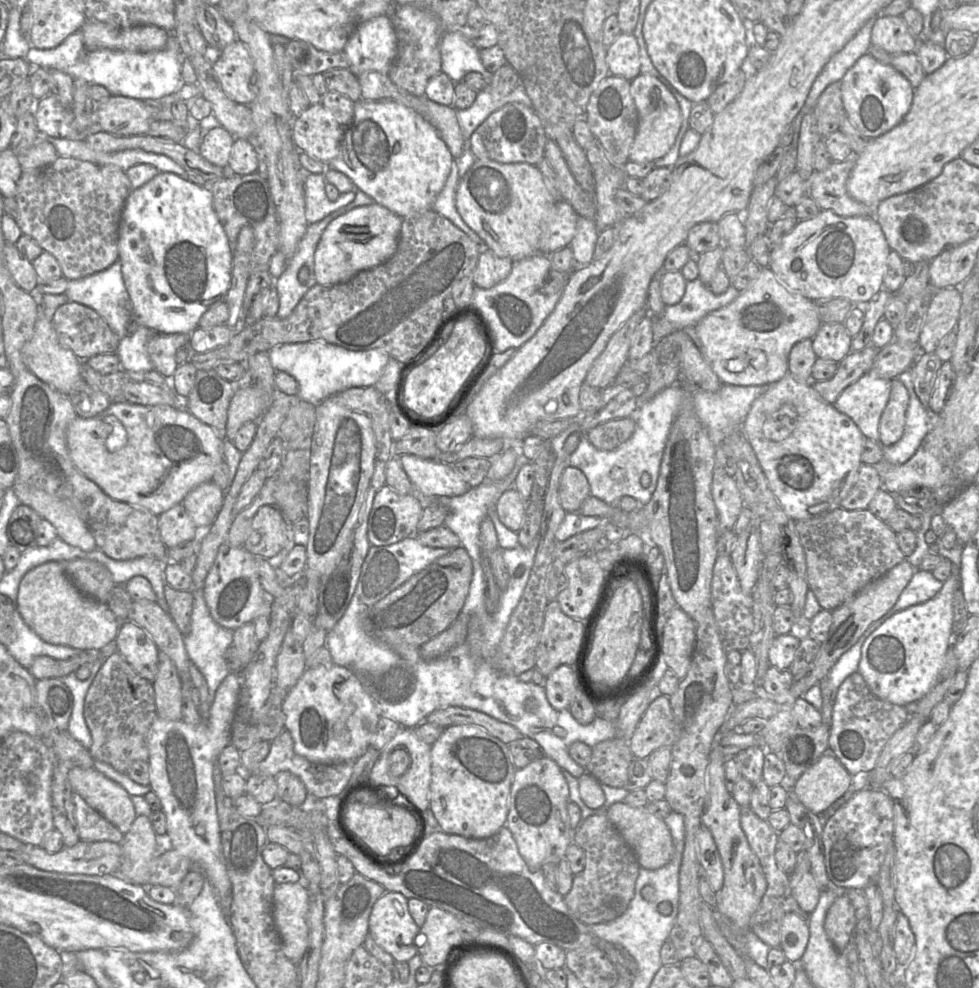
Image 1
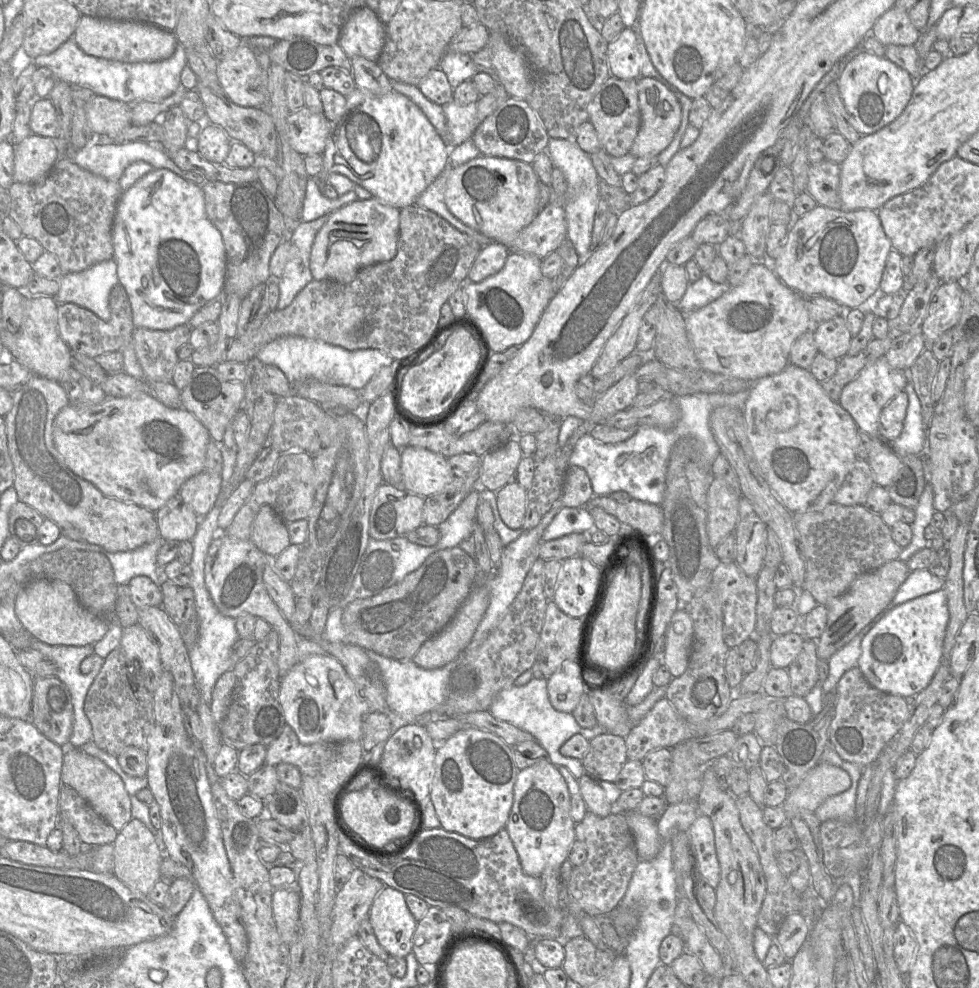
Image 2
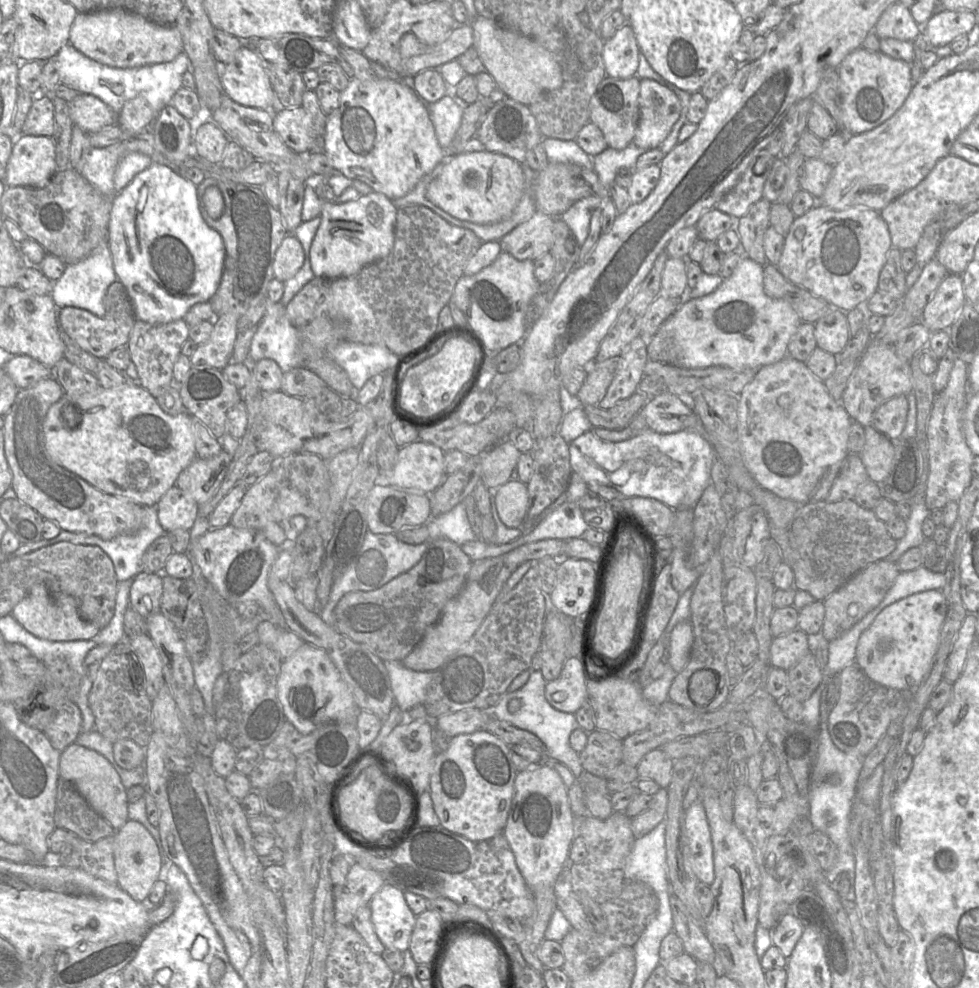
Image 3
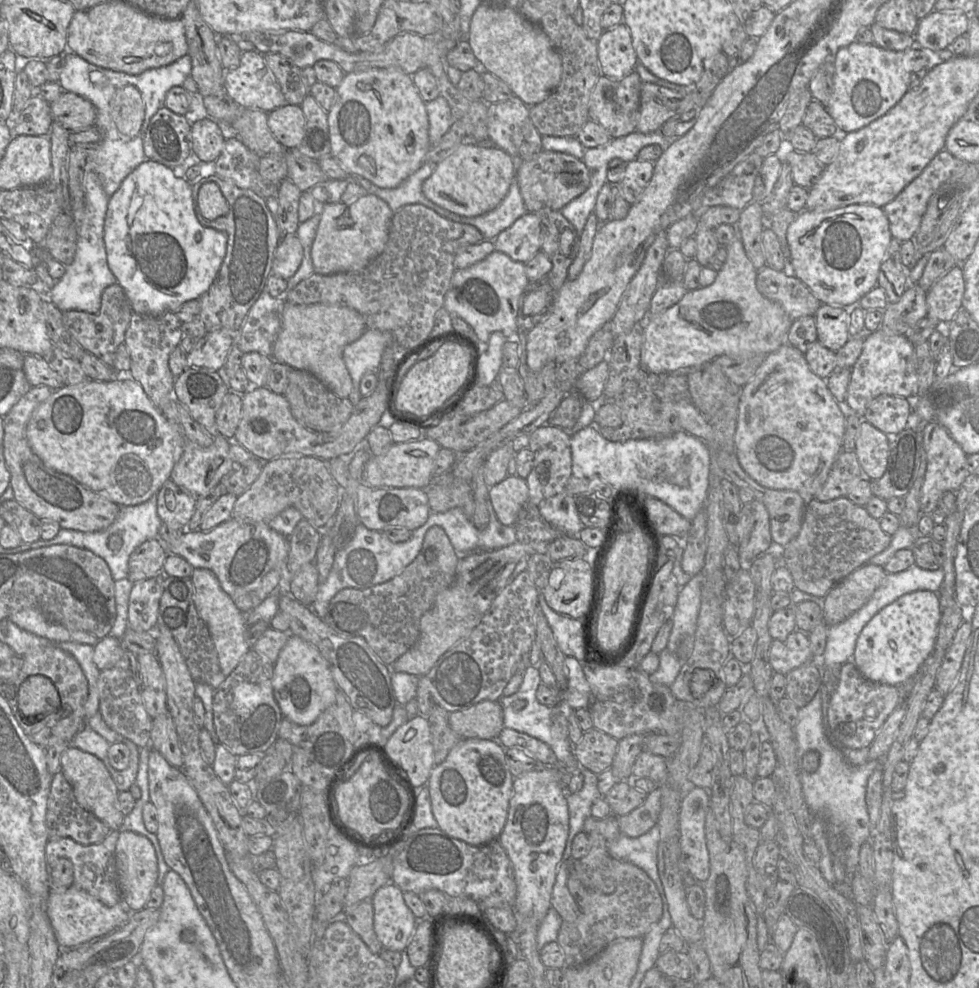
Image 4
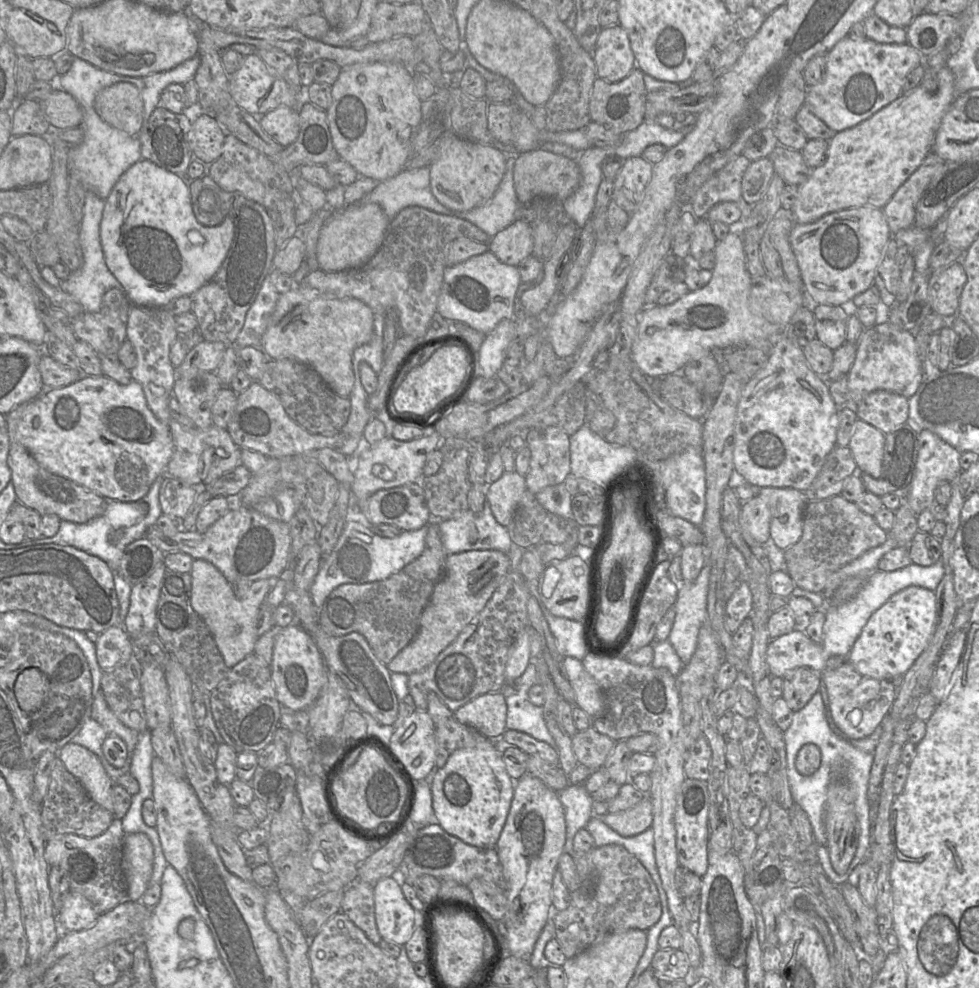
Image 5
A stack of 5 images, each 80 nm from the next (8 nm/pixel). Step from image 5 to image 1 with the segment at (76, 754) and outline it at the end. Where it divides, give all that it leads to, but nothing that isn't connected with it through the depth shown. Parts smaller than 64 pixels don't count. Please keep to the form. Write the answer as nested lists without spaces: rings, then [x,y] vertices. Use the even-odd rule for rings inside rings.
[[[75,767],[68,773],[73,792],[102,814],[122,834],[126,834],[136,819],[131,796],[118,783],[95,768]]]

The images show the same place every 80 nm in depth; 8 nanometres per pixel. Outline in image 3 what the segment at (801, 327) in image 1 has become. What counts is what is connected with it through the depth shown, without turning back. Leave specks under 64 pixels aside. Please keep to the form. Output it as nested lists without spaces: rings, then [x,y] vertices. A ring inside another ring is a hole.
[[[745,257],[738,263],[732,275],[724,279],[722,284],[713,293],[700,298],[683,299],[677,310],[662,324],[662,328],[664,328],[666,333],[670,333],[671,339],[677,348],[677,360],[673,363],[675,366],[690,369],[710,366],[759,369],[762,366],[776,363],[788,355],[788,344],[802,321],[790,303],[783,299],[775,299],[766,295],[763,288],[763,268],[762,265]]]

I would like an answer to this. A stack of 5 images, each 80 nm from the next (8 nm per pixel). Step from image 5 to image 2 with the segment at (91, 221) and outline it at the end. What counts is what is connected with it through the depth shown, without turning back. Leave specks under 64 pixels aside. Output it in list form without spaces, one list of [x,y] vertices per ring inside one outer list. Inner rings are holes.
[[[97,137],[97,141],[89,143],[83,148],[73,149],[70,146],[66,157],[81,168],[113,181],[118,181],[124,169],[136,161],[145,161],[152,165],[153,168],[167,168],[184,179],[184,171],[174,163],[169,153],[147,142],[117,143],[110,140],[98,140]],[[114,259],[97,263],[83,271],[64,273],[60,288],[54,296],[58,304],[73,303],[92,311],[103,321],[111,317],[109,295],[119,283]]]

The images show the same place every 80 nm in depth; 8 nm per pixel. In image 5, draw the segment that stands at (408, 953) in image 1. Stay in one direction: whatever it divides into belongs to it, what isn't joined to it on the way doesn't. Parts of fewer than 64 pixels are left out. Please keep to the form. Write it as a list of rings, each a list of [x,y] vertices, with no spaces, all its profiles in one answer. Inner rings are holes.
[[[396,876],[380,879],[374,885],[375,921],[382,939],[404,946],[418,926],[419,914],[406,900],[401,881]]]

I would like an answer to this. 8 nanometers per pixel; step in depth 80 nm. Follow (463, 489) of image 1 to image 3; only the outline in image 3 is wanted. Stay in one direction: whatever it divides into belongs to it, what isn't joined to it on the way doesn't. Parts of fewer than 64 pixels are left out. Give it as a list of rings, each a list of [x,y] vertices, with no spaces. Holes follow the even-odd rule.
[[[413,441],[399,448],[394,467],[389,471],[380,471],[375,484],[431,494],[447,476],[444,453],[431,443]]]

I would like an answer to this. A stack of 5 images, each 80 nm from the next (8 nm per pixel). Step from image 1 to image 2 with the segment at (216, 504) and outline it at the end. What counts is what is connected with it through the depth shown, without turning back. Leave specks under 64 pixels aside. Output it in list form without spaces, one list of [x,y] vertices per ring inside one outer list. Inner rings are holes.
[[[204,470],[189,479],[180,487],[179,494],[195,514],[202,518],[215,505],[221,490],[222,476]]]

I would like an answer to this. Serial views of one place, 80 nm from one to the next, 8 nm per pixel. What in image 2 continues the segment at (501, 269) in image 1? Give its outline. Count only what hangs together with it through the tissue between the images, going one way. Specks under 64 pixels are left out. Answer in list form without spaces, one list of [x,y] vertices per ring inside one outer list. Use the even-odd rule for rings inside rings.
[[[493,241],[483,246],[468,273],[468,280],[482,282],[498,273],[505,265],[511,250],[502,243]]]

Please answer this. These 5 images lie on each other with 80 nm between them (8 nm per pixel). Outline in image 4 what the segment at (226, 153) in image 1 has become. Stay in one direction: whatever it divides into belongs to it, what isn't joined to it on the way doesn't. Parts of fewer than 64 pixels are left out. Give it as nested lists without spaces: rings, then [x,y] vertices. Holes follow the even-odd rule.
[[[204,118],[191,126],[191,151],[200,163],[213,164],[223,150],[225,137],[217,122]]]

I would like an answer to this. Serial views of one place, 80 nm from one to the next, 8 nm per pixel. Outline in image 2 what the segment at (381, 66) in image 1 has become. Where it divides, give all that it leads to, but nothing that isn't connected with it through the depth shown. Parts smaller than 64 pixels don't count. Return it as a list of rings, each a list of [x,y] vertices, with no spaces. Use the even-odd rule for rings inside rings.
[[[361,7],[347,18],[338,44],[349,58],[361,56],[377,61],[385,42],[385,25],[373,10]]]

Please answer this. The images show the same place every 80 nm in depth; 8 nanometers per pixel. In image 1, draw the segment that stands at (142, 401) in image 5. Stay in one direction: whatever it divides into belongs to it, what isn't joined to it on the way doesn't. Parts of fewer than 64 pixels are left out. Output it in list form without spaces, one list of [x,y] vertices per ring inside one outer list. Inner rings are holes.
[[[111,402],[106,410],[92,418],[77,416],[67,429],[69,455],[82,474],[112,499],[147,509],[157,516],[181,503],[194,487],[212,481],[216,467],[224,461],[223,442],[211,426],[195,418],[187,409],[167,405]]]

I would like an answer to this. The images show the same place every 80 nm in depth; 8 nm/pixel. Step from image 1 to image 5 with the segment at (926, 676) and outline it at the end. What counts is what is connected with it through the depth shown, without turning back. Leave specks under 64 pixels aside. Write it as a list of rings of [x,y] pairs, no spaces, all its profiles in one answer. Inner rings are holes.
[[[909,586],[891,596],[872,614],[847,656],[847,662],[864,677],[886,680],[902,677],[929,645],[935,623],[935,592]]]

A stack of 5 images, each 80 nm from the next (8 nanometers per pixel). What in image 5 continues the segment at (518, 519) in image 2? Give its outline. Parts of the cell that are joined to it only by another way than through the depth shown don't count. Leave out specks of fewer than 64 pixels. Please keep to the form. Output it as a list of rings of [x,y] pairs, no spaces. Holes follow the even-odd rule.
[[[517,471],[504,472],[496,482],[486,487],[486,500],[489,502],[498,523],[508,527],[526,490],[526,478]]]

